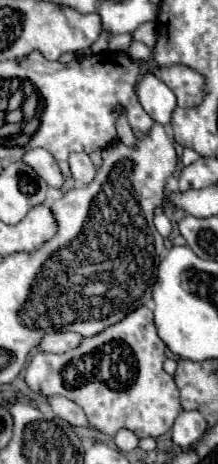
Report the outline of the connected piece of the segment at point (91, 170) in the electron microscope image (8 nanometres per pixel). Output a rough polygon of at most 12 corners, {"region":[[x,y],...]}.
{"region":[[85,152],[71,154],[69,164],[77,186],[97,174]]}

